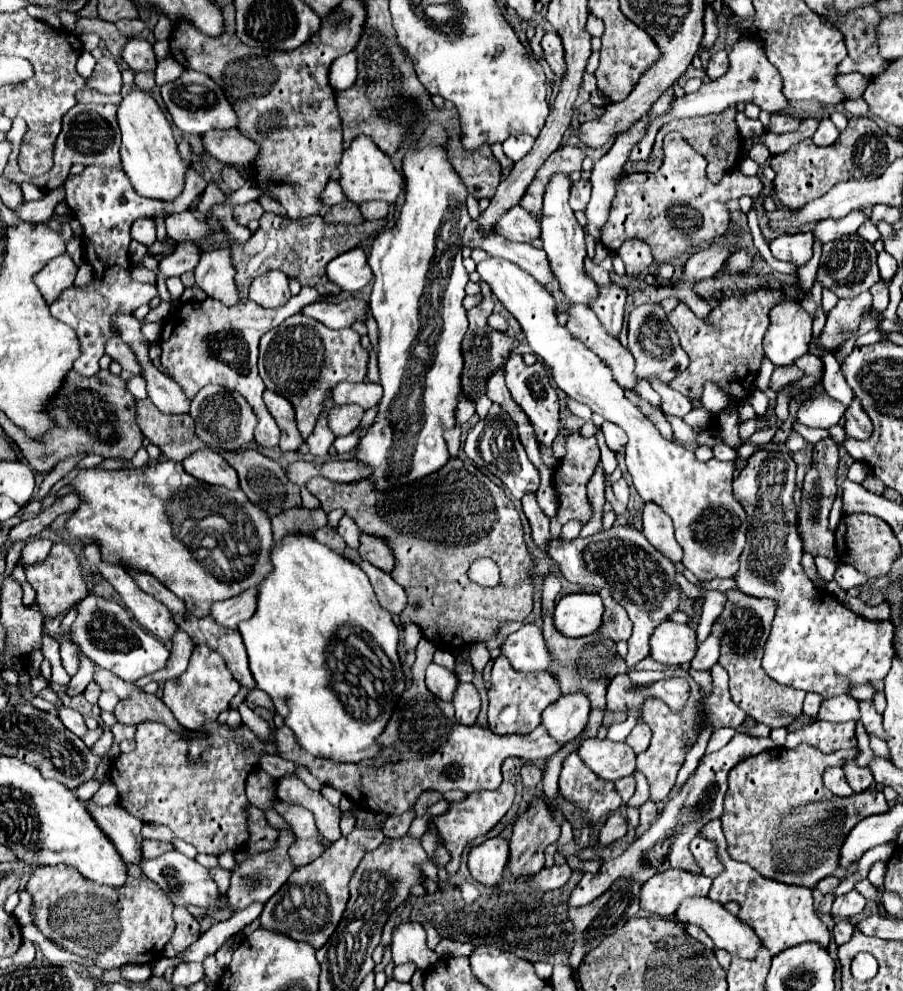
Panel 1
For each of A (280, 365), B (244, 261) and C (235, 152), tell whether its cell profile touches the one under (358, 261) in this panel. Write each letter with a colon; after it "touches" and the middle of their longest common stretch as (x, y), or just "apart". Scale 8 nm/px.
A: apart
B: touches (333, 259)
C: apart

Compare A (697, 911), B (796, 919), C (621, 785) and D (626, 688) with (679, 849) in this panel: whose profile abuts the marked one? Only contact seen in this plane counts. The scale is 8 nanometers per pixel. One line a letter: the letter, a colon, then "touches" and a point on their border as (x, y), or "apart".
A: apart
B: touches (705, 823)
C: apart
D: apart

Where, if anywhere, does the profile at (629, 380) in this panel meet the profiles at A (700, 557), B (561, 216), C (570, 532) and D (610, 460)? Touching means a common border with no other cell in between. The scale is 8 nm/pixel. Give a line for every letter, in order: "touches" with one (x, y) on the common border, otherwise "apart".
A: touches (595, 355)
B: touches (581, 304)
C: apart
D: apart

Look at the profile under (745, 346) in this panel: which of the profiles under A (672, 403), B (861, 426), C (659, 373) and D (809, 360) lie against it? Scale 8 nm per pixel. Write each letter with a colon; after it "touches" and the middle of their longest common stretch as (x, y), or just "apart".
A: touches (680, 392)
B: apart
C: touches (681, 347)
D: apart

